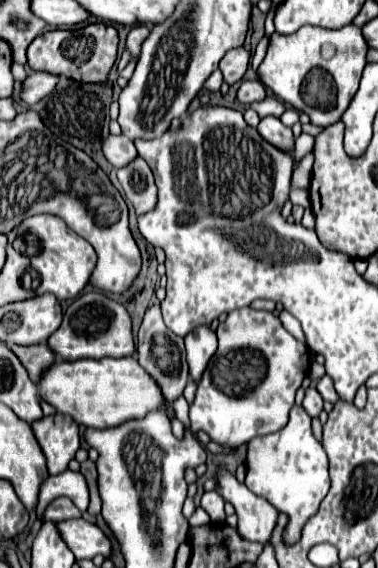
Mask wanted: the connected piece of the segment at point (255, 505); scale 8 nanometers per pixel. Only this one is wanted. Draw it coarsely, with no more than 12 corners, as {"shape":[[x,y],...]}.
{"shape":[[226,470],[218,492],[243,538],[266,542],[278,510]]}

